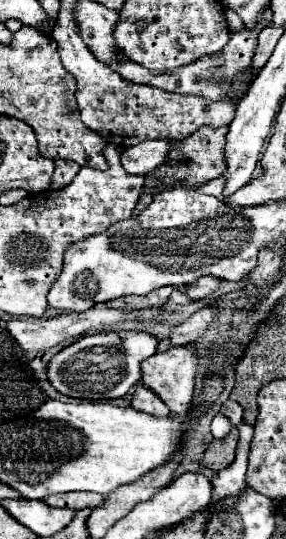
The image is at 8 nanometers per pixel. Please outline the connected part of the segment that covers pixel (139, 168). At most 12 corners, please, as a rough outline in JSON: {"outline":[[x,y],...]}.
{"outline":[[146,141],[122,151],[132,175],[164,163],[172,141]]}

